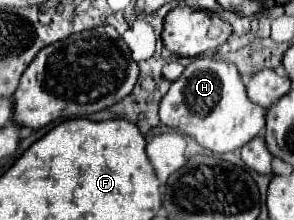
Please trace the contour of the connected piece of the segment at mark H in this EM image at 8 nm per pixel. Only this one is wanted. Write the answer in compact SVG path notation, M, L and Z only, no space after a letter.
M197 58L183 70L179 80L175 80L161 98L159 118L167 128L191 136L199 146L211 152L233 152L265 128L265 108L247 98L237 68L211 58Z

